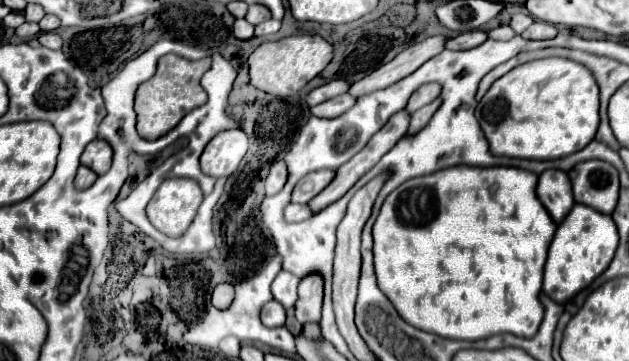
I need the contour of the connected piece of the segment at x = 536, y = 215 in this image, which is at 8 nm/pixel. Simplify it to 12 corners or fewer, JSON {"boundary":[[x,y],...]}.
{"boundary":[[534,172],[406,180],[378,288],[456,340],[536,334],[556,224]]}

